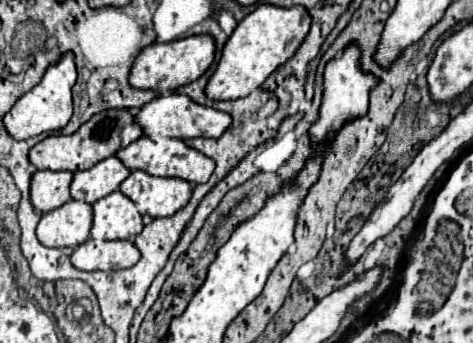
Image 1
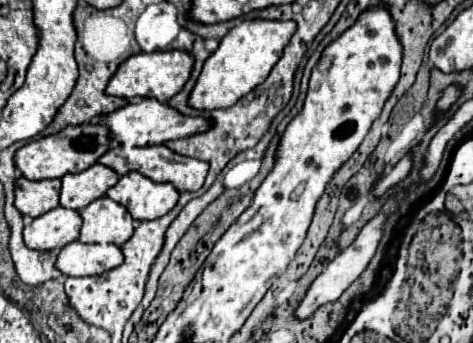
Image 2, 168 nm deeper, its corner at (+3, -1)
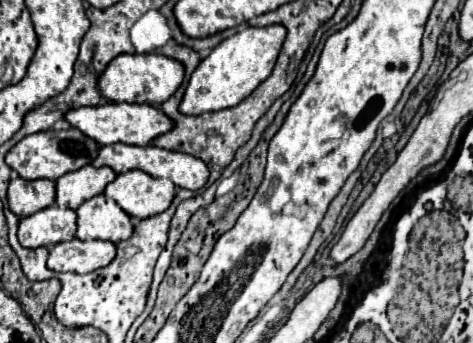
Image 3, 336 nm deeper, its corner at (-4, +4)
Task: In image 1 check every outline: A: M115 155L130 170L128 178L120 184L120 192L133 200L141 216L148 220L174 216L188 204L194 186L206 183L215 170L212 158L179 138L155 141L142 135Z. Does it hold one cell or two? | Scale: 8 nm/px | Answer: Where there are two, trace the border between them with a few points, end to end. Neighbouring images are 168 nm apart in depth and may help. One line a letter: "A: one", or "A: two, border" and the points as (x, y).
A: two, border (130, 171), (133, 169), (143, 169), (152, 175), (179, 177), (185, 179), (193, 186)

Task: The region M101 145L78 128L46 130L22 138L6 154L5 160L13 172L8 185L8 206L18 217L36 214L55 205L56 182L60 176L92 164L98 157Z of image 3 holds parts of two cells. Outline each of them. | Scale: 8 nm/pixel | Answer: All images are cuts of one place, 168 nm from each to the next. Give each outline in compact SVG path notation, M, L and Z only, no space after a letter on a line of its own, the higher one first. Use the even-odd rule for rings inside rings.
M66 128L66 130L46 130L37 132L22 138L20 142L6 154L5 160L13 172L25 180L38 180L47 178L58 180L67 172L73 172L92 164L98 157L101 145L91 136L86 136L78 128Z
M14 172L7 191L8 206L18 217L36 214L56 202L56 182L47 178L25 180Z

